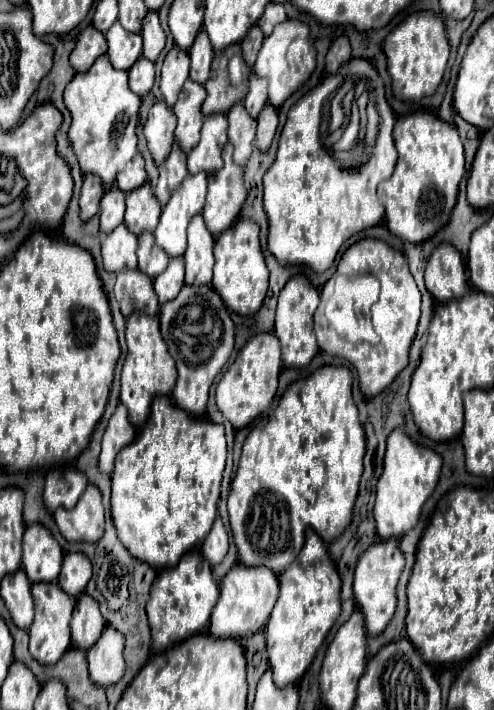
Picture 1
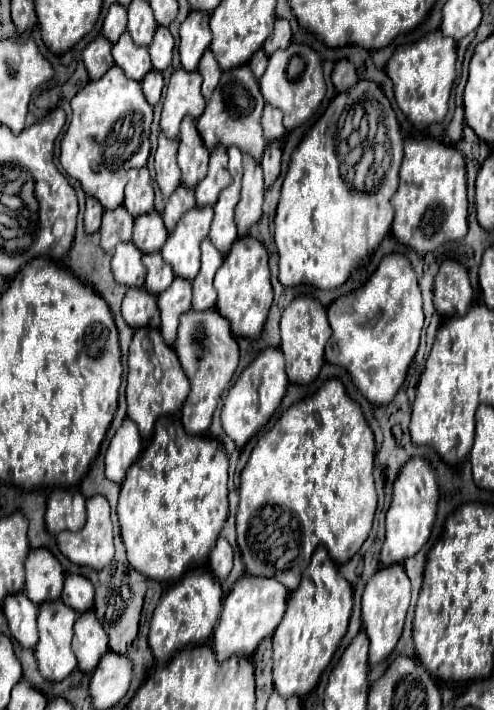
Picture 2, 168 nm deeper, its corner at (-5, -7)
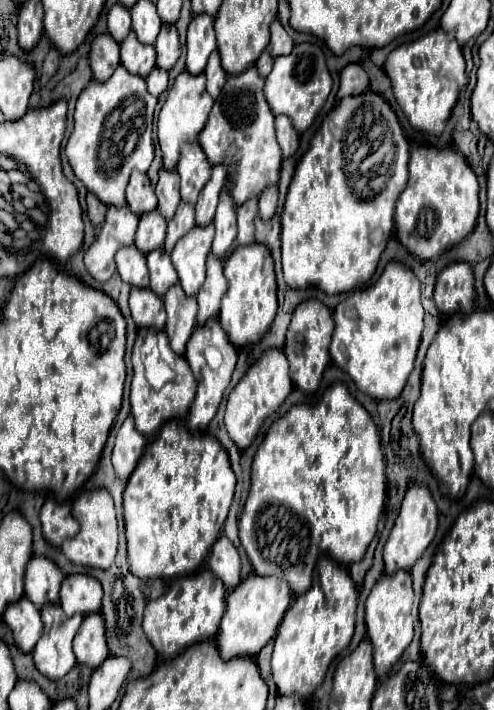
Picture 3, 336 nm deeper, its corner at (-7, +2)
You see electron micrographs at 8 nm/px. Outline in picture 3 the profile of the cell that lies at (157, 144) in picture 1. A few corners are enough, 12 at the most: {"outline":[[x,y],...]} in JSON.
{"outline":[[159,170],[157,210],[173,216],[179,196],[177,170]]}

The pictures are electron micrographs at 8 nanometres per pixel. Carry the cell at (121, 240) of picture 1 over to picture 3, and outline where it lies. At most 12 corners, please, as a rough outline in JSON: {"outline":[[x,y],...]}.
{"outline":[[135,244],[119,248],[115,262],[123,282],[149,286],[145,254]]}

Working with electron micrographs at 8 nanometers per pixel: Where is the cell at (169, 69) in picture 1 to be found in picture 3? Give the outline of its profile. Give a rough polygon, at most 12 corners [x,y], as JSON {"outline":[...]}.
{"outline":[[181,72],[159,112],[163,166],[197,140],[213,98],[203,74]]}

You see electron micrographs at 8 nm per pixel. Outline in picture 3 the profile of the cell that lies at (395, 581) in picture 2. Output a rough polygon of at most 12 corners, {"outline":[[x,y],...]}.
{"outline":[[383,574],[365,602],[377,676],[413,638],[413,580]]}

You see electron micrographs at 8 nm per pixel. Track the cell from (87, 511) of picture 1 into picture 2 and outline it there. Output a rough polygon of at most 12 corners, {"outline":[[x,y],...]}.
{"outline":[[87,499],[81,531],[57,535],[75,565],[101,571],[113,559],[109,503]]}

